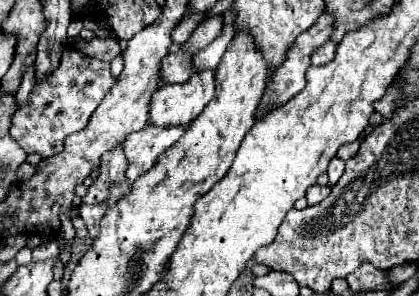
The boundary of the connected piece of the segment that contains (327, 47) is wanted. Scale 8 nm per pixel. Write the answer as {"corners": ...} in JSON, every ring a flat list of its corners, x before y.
{"corners":[[327,40,323,46,319,46,319,48,313,52,313,56,311,56,311,64,313,64,313,66,329,64,329,62,335,58,335,48,337,48,337,44,331,42,331,40]]}

